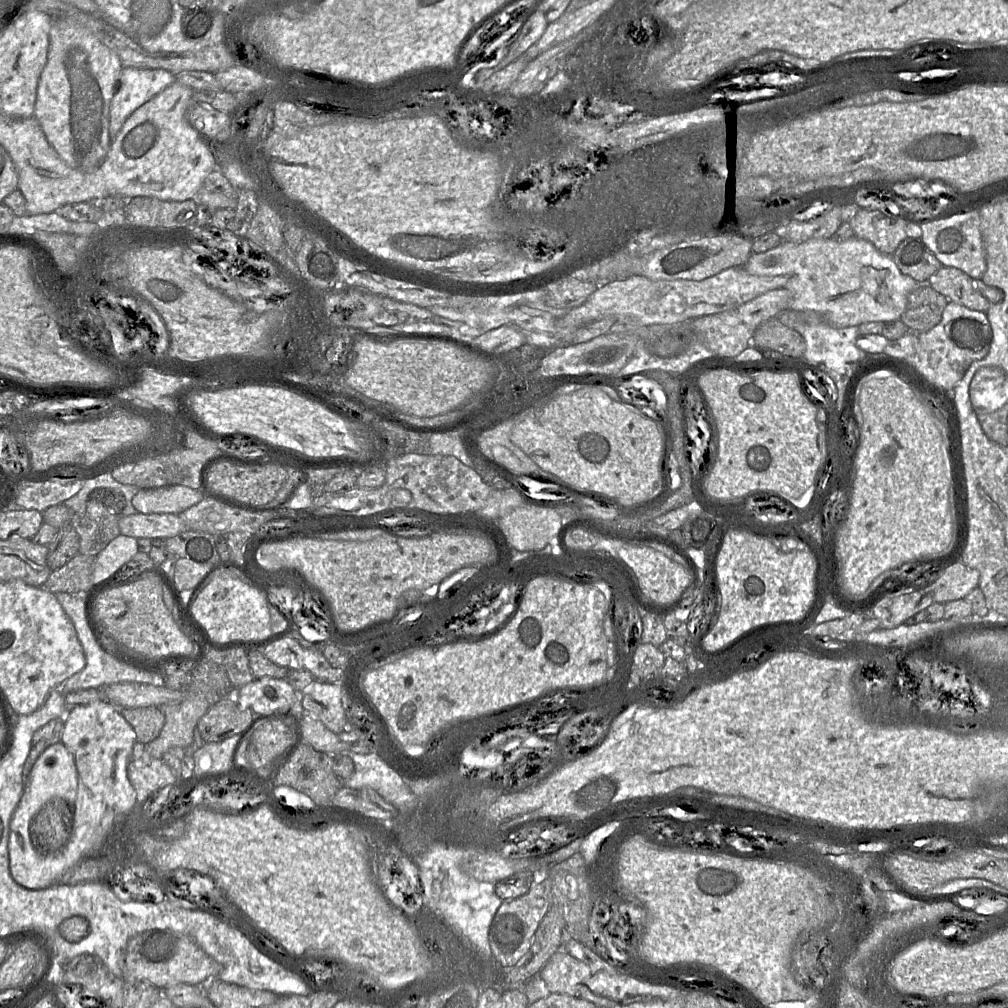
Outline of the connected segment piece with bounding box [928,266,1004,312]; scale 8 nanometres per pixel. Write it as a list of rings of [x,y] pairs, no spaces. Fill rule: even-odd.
[[[942,266],[929,277],[928,285],[944,295],[949,302],[977,311],[986,312],[1004,297],[1001,289],[988,286],[981,279],[974,279],[954,267]]]

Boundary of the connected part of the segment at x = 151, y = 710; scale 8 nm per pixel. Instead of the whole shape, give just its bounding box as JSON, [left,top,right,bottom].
[120,707,165,745]

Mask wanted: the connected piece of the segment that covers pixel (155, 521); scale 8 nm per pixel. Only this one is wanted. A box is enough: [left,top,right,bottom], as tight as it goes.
[119,512,189,539]

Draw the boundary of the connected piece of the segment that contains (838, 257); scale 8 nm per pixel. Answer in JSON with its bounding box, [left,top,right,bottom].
[744,236,919,328]

